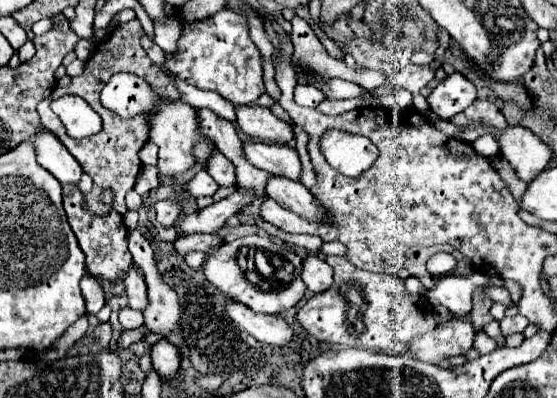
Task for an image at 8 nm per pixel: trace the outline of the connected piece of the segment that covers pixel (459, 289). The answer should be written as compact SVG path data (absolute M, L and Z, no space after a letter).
M452 273L438 277L436 289L428 291L426 297L446 307L454 315L454 319L466 319L472 311L472 293L482 283L488 283L488 277L482 273L472 273L472 275Z

